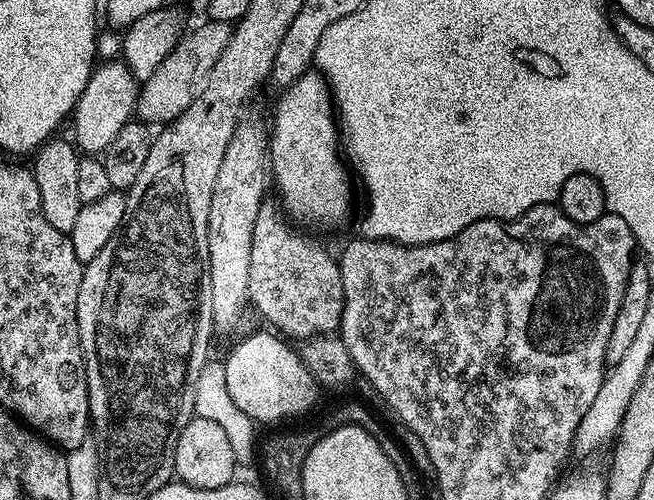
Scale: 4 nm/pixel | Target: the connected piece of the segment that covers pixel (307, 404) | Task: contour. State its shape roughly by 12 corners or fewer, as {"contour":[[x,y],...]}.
{"contour":[[256,332],[223,361],[230,398],[260,426],[310,411],[299,351]]}

